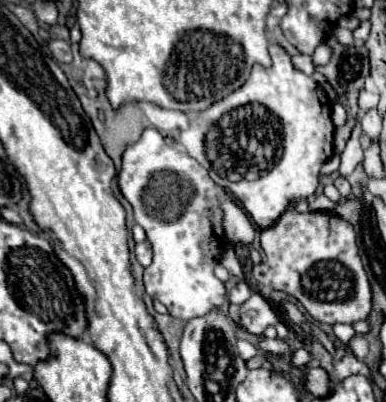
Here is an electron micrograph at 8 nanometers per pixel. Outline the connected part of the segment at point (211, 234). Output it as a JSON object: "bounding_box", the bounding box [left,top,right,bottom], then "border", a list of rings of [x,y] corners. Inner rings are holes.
{"bounding_box":[118,128,226,320],"border":[[[146,128],[144,134],[136,144],[130,144],[122,154],[122,168],[118,172],[118,188],[122,196],[132,204],[134,220],[140,224],[146,232],[146,238],[152,244],[152,264],[144,268],[144,288],[152,298],[158,298],[166,308],[168,314],[180,320],[190,320],[196,316],[204,316],[210,312],[210,308],[220,306],[226,302],[226,288],[216,278],[214,268],[220,264],[224,244],[220,240],[220,224],[214,222],[214,218],[222,220],[222,214],[216,216],[214,212],[222,212],[220,204],[224,200],[224,190],[214,184],[214,180],[208,176],[208,170],[204,170],[194,158],[190,158],[186,152],[180,152],[172,146],[168,146],[162,138],[162,134],[156,128]],[[156,176],[170,176],[176,178],[180,184],[178,192],[166,192],[166,188],[158,188]]]}

